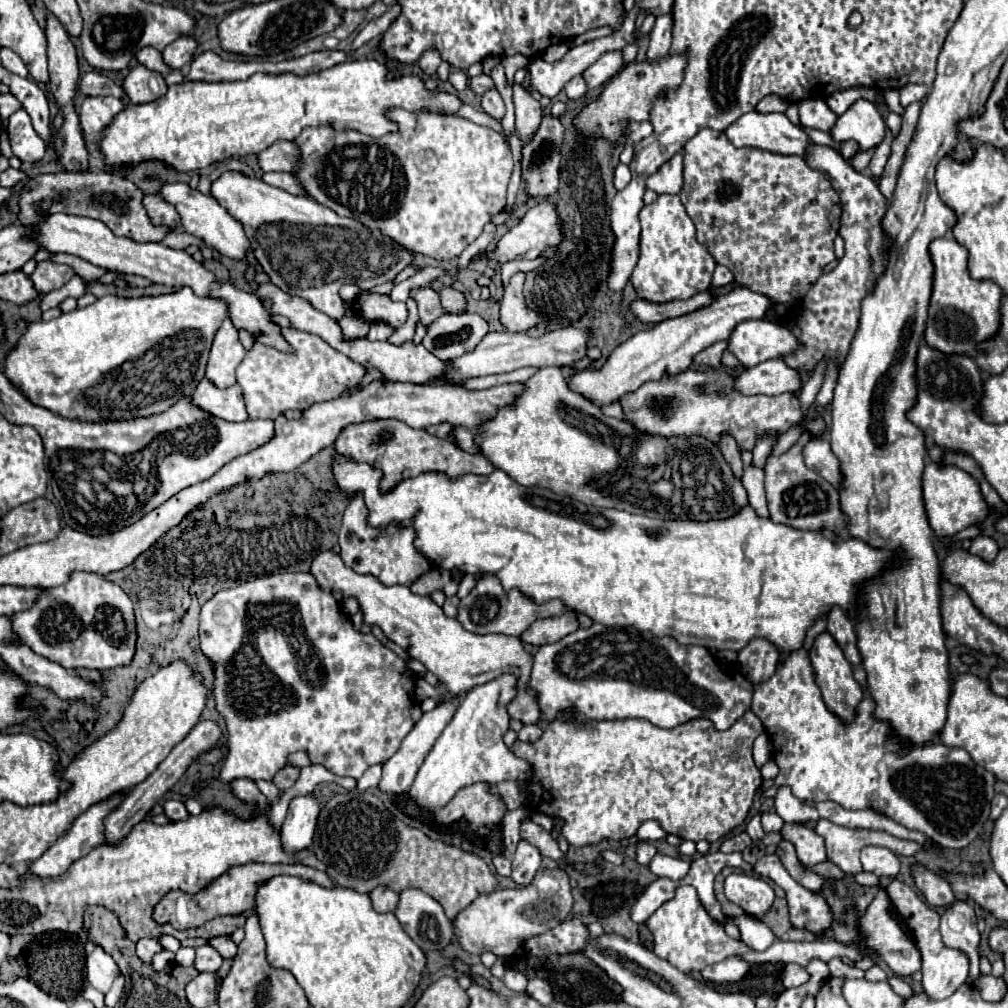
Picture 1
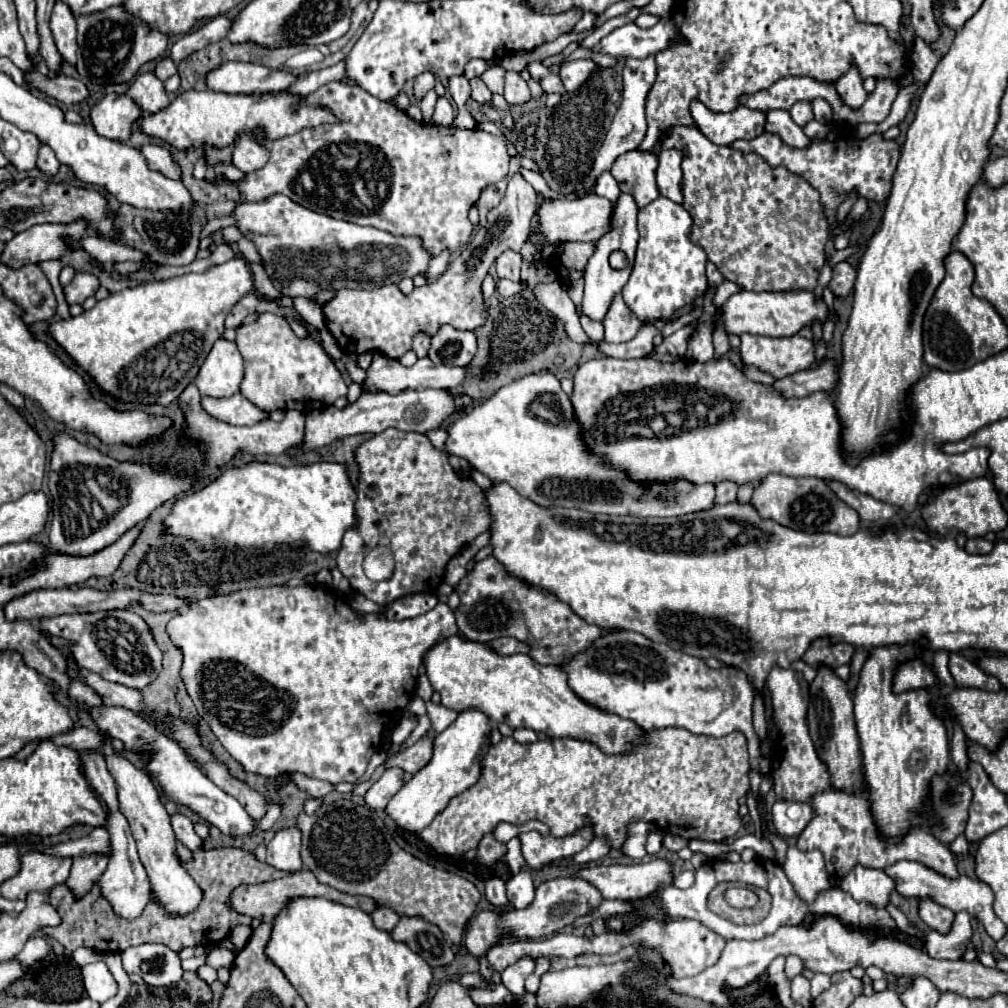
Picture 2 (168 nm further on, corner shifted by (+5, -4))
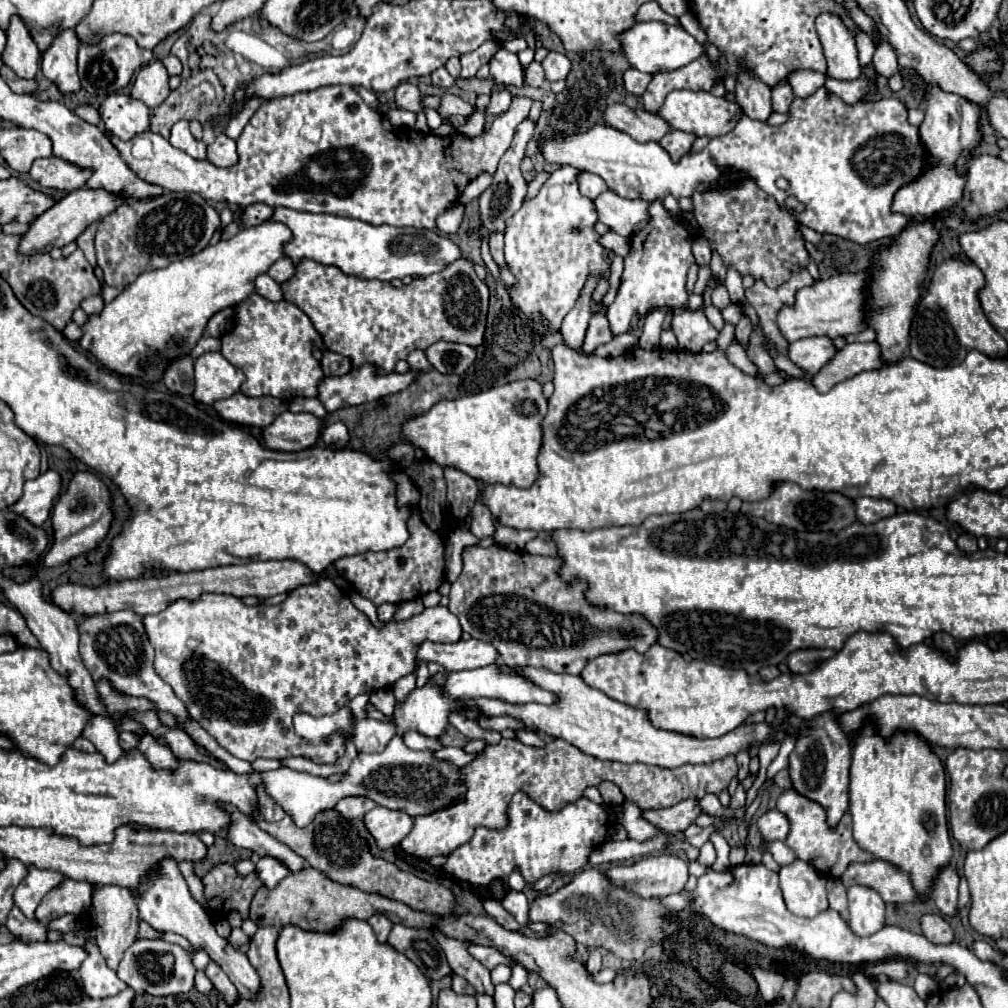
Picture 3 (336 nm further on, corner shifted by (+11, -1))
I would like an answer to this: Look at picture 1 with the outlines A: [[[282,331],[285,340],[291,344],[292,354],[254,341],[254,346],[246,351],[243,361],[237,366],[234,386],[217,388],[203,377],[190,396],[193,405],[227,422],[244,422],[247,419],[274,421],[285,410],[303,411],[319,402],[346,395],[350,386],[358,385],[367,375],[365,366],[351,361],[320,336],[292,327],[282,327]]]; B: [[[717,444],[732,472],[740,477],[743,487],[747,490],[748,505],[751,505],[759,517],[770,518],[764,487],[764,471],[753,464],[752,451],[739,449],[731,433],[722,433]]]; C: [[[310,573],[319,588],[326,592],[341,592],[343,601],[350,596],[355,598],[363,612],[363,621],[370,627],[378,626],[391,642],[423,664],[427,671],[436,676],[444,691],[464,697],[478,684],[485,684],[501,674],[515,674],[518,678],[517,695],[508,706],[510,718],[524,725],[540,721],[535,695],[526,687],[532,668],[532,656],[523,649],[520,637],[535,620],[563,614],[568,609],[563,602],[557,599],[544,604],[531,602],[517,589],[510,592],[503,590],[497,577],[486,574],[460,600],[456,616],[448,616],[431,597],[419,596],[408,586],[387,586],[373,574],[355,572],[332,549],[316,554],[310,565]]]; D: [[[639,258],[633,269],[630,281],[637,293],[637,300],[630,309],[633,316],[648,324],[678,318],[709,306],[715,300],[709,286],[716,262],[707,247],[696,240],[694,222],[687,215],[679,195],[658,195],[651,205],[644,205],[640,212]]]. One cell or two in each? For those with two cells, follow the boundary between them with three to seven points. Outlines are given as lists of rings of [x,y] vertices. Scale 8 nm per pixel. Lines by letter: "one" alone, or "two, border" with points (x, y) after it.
A: two, border (236, 382), (242, 391), (242, 398), (248, 418)
B: two, border (740, 449), (741, 463), (741, 476)
C: two, border (456, 616), (456, 619), (469, 631), (480, 634), (503, 633), (519, 637)
D: two, border (707, 289), (702, 289), (686, 298), (671, 299), (664, 302), (638, 299)

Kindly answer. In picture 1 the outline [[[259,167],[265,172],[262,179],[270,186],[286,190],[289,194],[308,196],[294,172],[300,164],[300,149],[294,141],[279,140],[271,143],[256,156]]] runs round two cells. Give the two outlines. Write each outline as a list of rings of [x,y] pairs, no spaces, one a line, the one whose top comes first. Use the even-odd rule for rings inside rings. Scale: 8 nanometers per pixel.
[[[279,140],[271,143],[256,156],[263,172],[294,173],[300,164],[300,149],[294,141]]]
[[[267,172],[262,176],[262,179],[266,184],[275,186],[275,188],[281,188],[281,190],[286,190],[289,194],[310,197],[310,194],[300,185],[299,180],[295,177],[294,173]]]

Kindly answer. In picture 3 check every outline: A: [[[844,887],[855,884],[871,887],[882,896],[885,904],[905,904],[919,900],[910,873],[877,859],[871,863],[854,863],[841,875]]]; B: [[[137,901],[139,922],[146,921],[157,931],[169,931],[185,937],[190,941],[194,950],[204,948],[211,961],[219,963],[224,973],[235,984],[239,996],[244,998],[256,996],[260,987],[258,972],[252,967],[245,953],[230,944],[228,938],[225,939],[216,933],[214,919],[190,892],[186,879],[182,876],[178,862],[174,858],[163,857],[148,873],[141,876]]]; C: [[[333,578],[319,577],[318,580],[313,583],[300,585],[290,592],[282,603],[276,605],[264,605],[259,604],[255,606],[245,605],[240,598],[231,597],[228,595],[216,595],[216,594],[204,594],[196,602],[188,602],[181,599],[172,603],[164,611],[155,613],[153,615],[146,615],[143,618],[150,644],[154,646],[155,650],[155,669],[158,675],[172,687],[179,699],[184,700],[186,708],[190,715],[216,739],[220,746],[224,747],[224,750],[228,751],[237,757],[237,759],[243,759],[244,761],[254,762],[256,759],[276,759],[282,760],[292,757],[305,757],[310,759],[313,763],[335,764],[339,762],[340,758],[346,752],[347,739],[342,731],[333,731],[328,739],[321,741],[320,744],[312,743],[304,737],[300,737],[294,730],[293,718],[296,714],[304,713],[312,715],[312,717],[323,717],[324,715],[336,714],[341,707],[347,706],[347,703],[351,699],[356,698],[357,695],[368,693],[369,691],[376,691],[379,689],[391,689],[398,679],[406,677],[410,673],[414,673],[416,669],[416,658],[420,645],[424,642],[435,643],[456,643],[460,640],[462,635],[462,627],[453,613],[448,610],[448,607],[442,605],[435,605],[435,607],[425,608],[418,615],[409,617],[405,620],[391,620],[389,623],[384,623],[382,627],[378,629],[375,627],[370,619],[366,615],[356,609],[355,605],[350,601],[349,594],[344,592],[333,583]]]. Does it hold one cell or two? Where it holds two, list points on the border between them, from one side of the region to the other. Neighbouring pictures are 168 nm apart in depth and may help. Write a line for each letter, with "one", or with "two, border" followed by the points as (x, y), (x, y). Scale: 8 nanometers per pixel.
A: one
B: one
C: one

